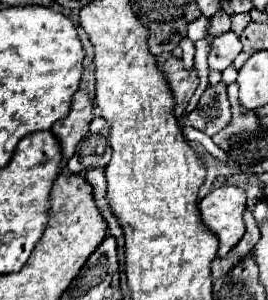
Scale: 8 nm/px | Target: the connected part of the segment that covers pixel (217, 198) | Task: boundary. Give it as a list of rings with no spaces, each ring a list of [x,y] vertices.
[[[223,186],[199,202],[201,220],[219,238],[219,256],[225,256],[245,234],[243,210],[247,194],[237,186]]]

